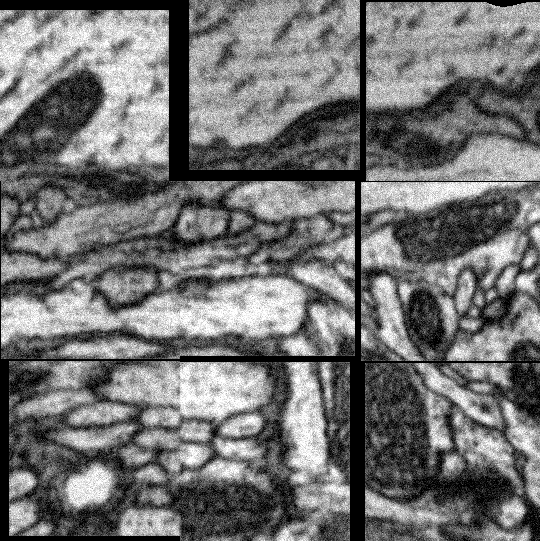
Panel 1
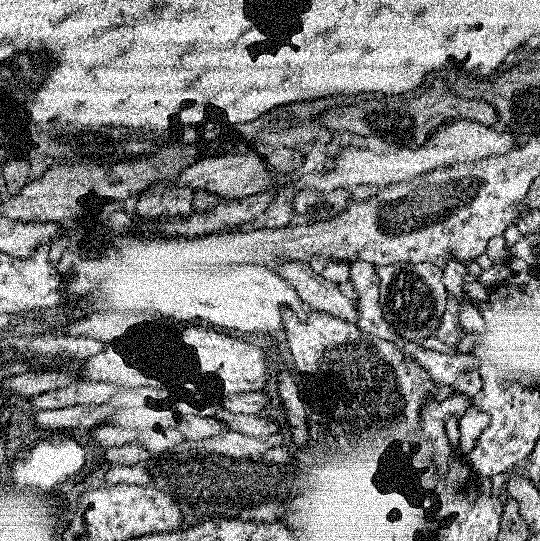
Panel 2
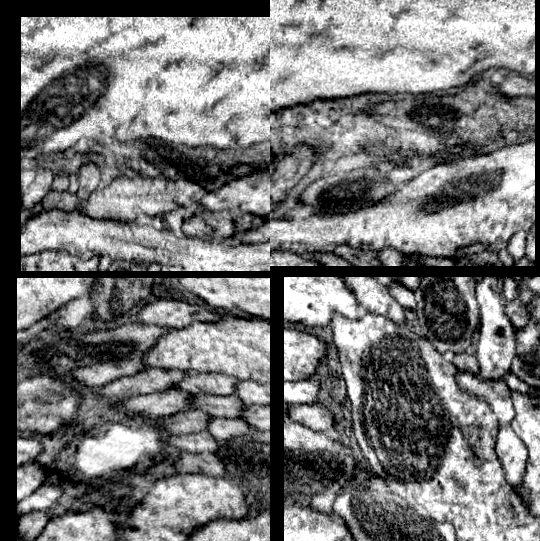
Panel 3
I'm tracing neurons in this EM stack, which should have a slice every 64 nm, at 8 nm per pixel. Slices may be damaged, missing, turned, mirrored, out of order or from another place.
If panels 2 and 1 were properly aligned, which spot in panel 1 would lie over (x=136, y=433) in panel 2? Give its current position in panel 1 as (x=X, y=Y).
(x=169, y=456)

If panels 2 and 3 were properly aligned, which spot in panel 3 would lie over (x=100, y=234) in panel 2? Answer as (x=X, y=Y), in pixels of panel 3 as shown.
(x=150, y=240)

